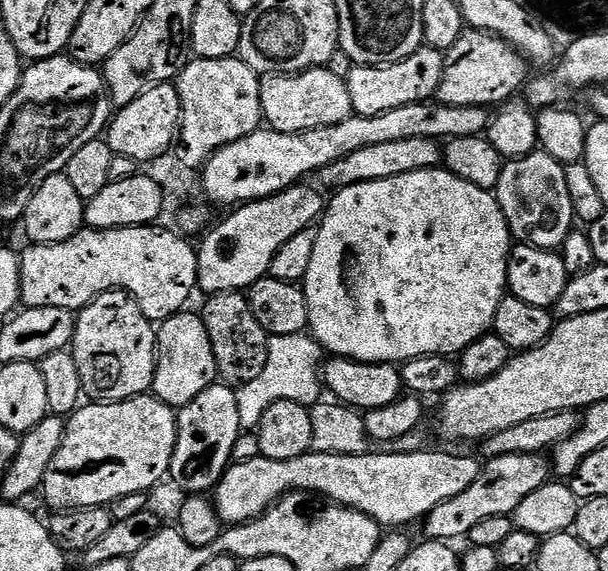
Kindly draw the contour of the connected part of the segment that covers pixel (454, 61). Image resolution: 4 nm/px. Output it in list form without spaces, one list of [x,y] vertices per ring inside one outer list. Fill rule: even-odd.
[[[480,29],[463,32],[451,49],[445,50],[446,66],[442,82],[436,94],[437,100],[444,105],[489,105],[501,106],[509,102],[514,92],[523,88],[527,80],[527,58],[514,46],[492,33],[483,33]]]

